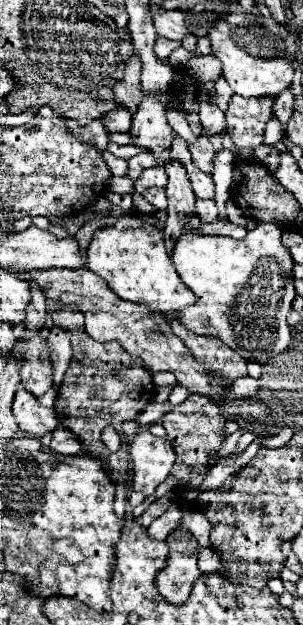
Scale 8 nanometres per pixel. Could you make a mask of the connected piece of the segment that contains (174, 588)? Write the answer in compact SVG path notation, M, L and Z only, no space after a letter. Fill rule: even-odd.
M178 528L172 536L168 536L170 556L166 566L156 574L156 588L158 592L170 602L170 604L186 604L186 600L192 594L192 584L200 576L200 570L196 566L196 542L190 542L192 538L188 530Z

